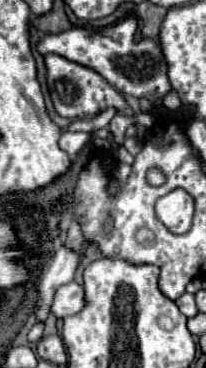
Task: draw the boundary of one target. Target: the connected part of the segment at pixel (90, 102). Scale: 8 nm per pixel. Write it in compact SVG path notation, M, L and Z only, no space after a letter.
M56 54L46 56L46 68L48 68L50 98L52 98L52 104L54 104L54 108L60 116L64 116L64 118L86 118L86 116L96 116L106 108L116 108L118 114L134 116L134 112L126 104L124 96L120 92L116 92L110 84L106 84L106 80L98 72L84 68L84 66L70 62L70 60L56 56Z

